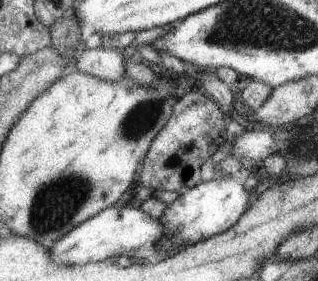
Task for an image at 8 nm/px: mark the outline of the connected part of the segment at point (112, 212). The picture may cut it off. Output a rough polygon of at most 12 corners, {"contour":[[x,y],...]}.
{"contour":[[115,205],[49,248],[87,265],[156,247],[167,235],[140,207]]}

